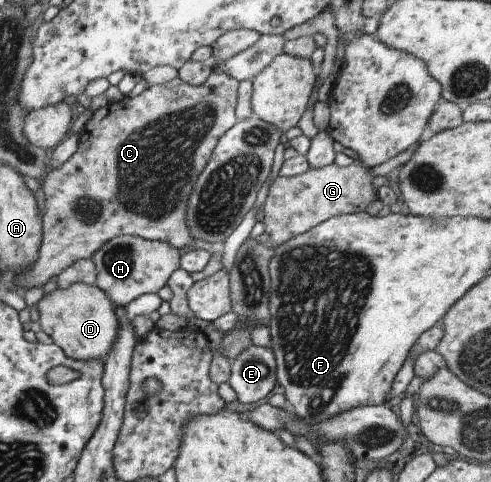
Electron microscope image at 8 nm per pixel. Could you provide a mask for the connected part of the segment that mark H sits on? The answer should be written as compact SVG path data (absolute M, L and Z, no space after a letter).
M114 236L96 250L90 260L95 268L94 285L115 306L127 306L131 300L147 293L157 293L166 286L169 275L179 269L179 252L161 240L147 240L138 236Z

